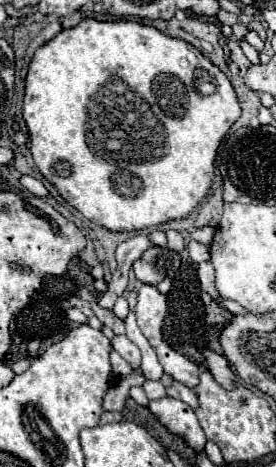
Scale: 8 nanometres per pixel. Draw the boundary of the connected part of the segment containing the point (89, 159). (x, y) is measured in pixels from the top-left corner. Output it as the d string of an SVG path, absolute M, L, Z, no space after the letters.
M83 18L75 28L61 30L53 40L37 48L37 52L29 62L29 70L25 78L23 120L29 128L30 151L39 172L85 218L115 232L143 230L143 228L165 224L175 218L189 216L195 210L195 206L207 196L215 176L213 162L217 156L219 142L223 140L223 136L229 132L229 128L239 116L241 116L241 104L237 100L237 94L229 78L223 74L221 68L217 68L209 58L205 58L193 44L171 38L153 26L143 26L139 22L129 22L129 20L99 22L95 18Z

